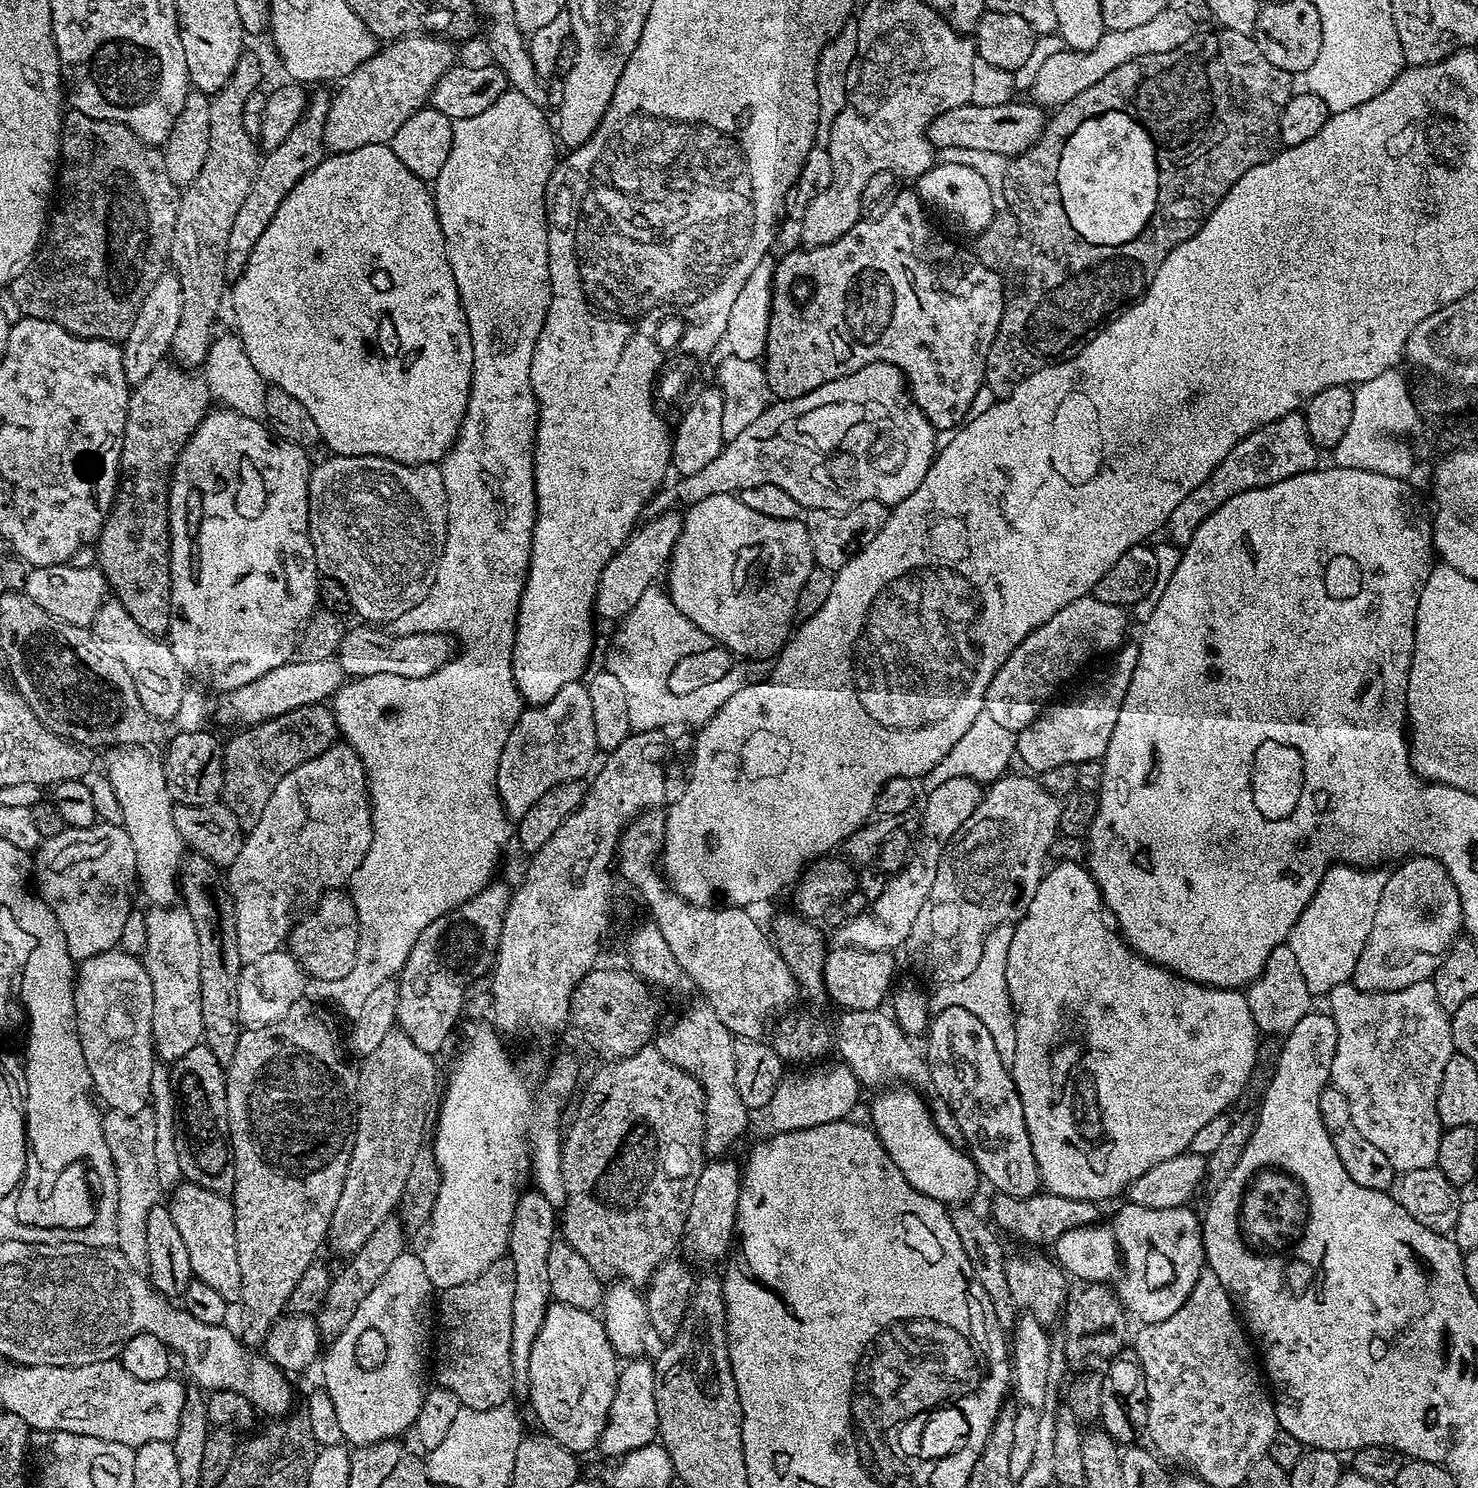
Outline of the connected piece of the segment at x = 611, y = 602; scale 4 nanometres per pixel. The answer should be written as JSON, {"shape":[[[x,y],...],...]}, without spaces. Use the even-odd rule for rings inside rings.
{"shape":[[[673,510],[647,519],[633,531],[628,541],[614,554],[614,558],[606,562],[598,578],[594,612],[599,619],[601,616],[604,620],[619,622],[636,606],[638,598],[641,598],[646,588],[655,585],[661,579],[662,573],[668,567],[668,561],[672,558],[672,551],[678,542],[678,534],[683,525],[684,512]]]}

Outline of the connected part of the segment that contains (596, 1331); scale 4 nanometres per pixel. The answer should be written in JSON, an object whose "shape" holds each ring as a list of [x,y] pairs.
{"shape":[[[551,1303],[546,1310],[546,1318],[542,1330],[538,1330],[538,1338],[534,1338],[534,1346],[530,1350],[530,1370],[528,1371],[528,1394],[527,1399],[532,1400],[532,1408],[536,1411],[536,1416],[540,1419],[540,1424],[545,1433],[551,1436],[553,1440],[557,1440],[561,1446],[568,1448],[577,1454],[583,1454],[597,1447],[600,1443],[600,1435],[608,1421],[608,1415],[612,1409],[614,1402],[614,1394],[616,1393],[616,1377],[618,1375],[618,1355],[612,1348],[611,1340],[607,1336],[607,1330],[604,1329],[604,1321],[596,1312],[587,1312],[586,1310],[574,1310],[574,1306],[566,1306],[565,1304]]]}

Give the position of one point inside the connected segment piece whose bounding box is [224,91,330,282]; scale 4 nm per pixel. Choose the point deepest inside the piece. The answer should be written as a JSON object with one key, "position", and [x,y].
{"position":[302,150]}

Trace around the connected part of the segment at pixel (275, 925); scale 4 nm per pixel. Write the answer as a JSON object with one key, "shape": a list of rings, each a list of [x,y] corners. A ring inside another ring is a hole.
{"shape":[[[337,742],[318,758],[290,770],[274,786],[262,818],[247,829],[238,858],[226,868],[242,964],[281,951],[294,925],[308,915],[322,895],[341,889],[351,879],[371,841],[368,775],[353,748]]]}

